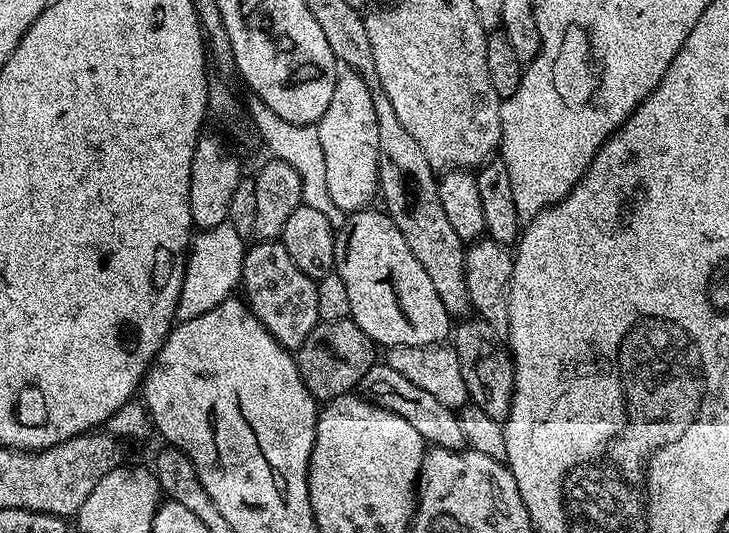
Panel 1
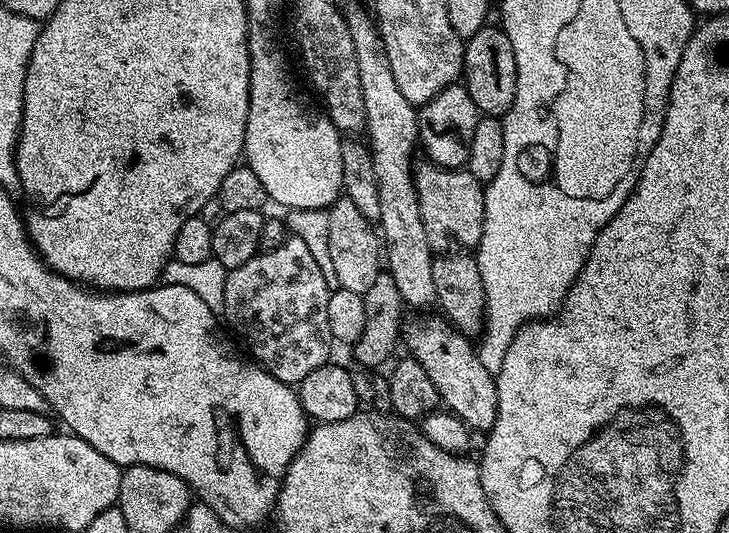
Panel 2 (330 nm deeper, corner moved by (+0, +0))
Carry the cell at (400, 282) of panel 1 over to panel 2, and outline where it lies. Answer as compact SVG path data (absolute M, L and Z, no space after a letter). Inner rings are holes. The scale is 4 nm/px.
M420 314L417 320L412 320L403 325L402 340L410 351L411 359L417 360L422 366L422 370L426 374L426 378L430 378L430 382L434 382L434 390L438 390L441 405L452 415L456 416L467 424L469 429L480 431L480 434L487 432L494 426L496 415L498 414L498 390L496 389L496 377L492 371L486 366L482 366L480 361L480 353L477 345L473 343L469 337L460 333L458 328L452 327L443 315L424 316L428 314Z

